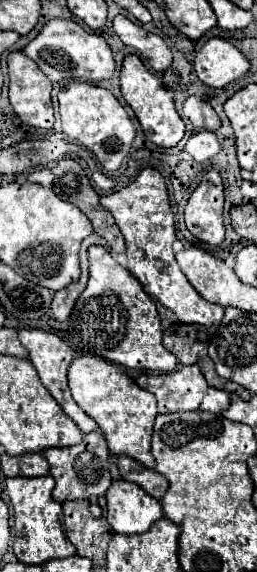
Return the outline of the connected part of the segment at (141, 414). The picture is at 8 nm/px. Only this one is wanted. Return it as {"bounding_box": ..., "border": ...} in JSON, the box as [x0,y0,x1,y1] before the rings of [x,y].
{"bounding_box":[69,355,157,469],"border":[[[83,355],[73,359],[69,367],[69,389],[75,403],[103,431],[111,455],[127,455],[149,469],[155,467],[155,459],[151,455],[151,431],[157,417],[153,393],[137,387],[137,383],[131,381],[117,365],[95,355]]]}

